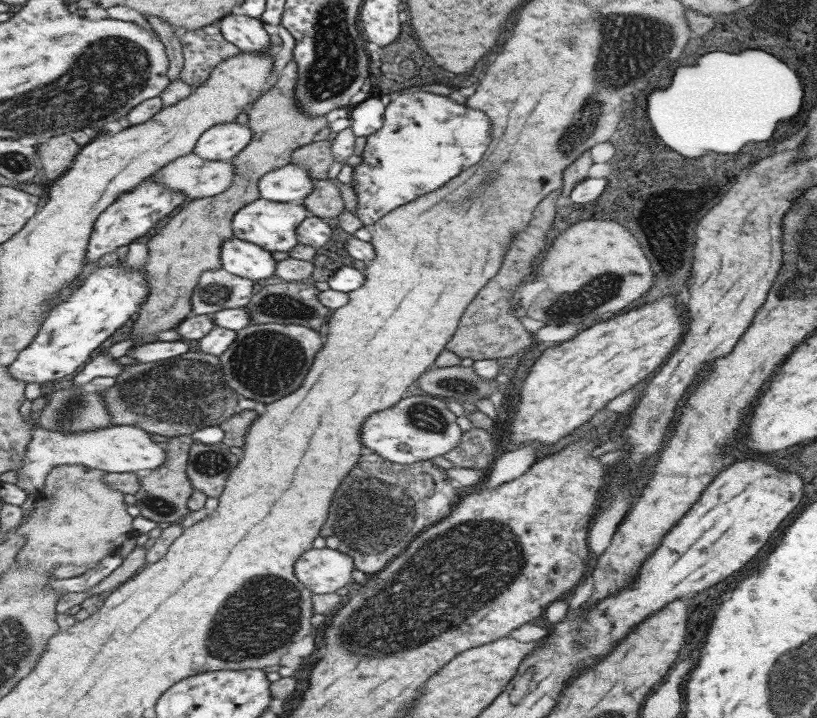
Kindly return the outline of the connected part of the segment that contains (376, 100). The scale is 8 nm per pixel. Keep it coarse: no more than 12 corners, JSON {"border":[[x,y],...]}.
{"border":[[378,94],[352,109],[356,136],[383,129],[387,98]]}

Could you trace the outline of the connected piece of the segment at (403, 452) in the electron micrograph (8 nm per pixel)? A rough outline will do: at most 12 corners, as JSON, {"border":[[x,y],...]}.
{"border":[[411,395],[369,416],[367,452],[399,464],[463,436],[445,399]]}

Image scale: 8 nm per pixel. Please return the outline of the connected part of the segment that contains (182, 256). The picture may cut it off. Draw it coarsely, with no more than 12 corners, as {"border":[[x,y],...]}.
{"border":[[298,65],[247,111],[253,138],[222,194],[190,200],[150,237],[152,293],[135,347],[193,311],[260,180],[327,128],[298,105]]}

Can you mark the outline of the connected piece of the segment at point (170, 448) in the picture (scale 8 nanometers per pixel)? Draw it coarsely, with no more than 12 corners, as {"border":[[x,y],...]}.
{"border":[[190,434],[171,437],[167,458],[141,472],[135,505],[160,525],[190,513],[195,488]]}

